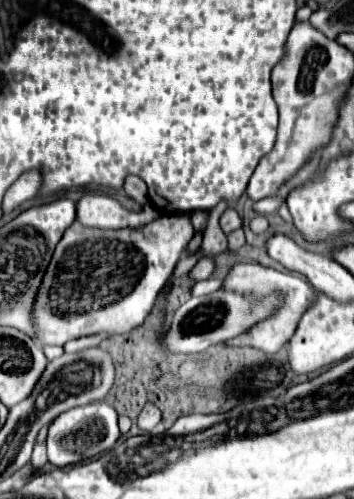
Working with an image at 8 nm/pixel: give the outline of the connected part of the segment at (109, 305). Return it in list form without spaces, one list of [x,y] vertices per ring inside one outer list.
[[[168,213],[142,227],[126,229],[92,229],[74,221],[60,239],[38,291],[38,303],[34,307],[38,341],[42,345],[64,345],[70,339],[100,333],[128,333],[134,327],[142,325],[154,305],[156,295],[166,285],[178,263],[180,253],[186,249],[192,235],[194,227],[190,221],[190,213]]]

